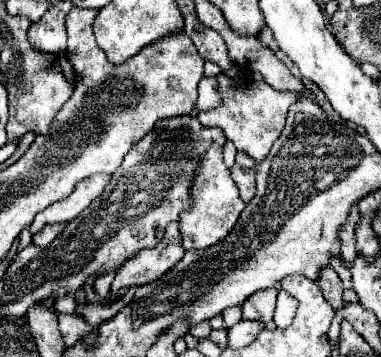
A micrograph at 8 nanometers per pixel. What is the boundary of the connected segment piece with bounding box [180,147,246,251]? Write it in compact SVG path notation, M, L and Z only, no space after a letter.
M210 147L206 157L202 159L202 167L196 175L194 187L192 187L192 209L184 211L180 215L180 233L184 239L184 249L208 249L216 243L220 243L222 239L228 237L228 233L232 231L232 227L236 225L242 209L244 209L244 201L238 195L238 187L230 177L230 171L226 169L224 161L222 161L222 149L218 147Z

